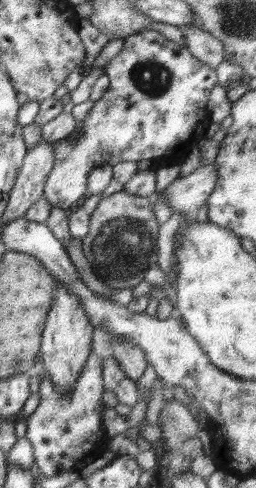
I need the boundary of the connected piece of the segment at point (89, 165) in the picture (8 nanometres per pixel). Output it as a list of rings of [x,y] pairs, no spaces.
[[[146,30],[127,37],[123,49],[103,68],[109,77],[109,86],[101,99],[93,105],[89,116],[83,119],[83,125],[74,134],[74,145],[70,136],[63,141],[53,142],[55,161],[48,173],[44,185],[45,199],[51,207],[74,208],[87,191],[87,182],[91,170],[105,165],[114,165],[122,161],[152,160],[165,156],[170,148],[183,146],[189,142],[201,141],[212,122],[207,110],[209,93],[217,85],[216,68],[204,64],[186,49],[185,45],[173,43],[157,31]]]

